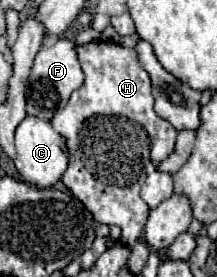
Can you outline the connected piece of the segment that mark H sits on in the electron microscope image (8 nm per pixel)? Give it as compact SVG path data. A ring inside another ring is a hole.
M96 40L76 50L86 74L84 84L70 96L66 108L52 118L52 126L66 140L70 156L62 184L88 208L96 222L120 226L120 240L132 248L150 212L140 198L140 186L158 166L152 152L174 152L176 130L154 112L152 80L140 66L134 48ZM158 144L164 144L164 148Z

